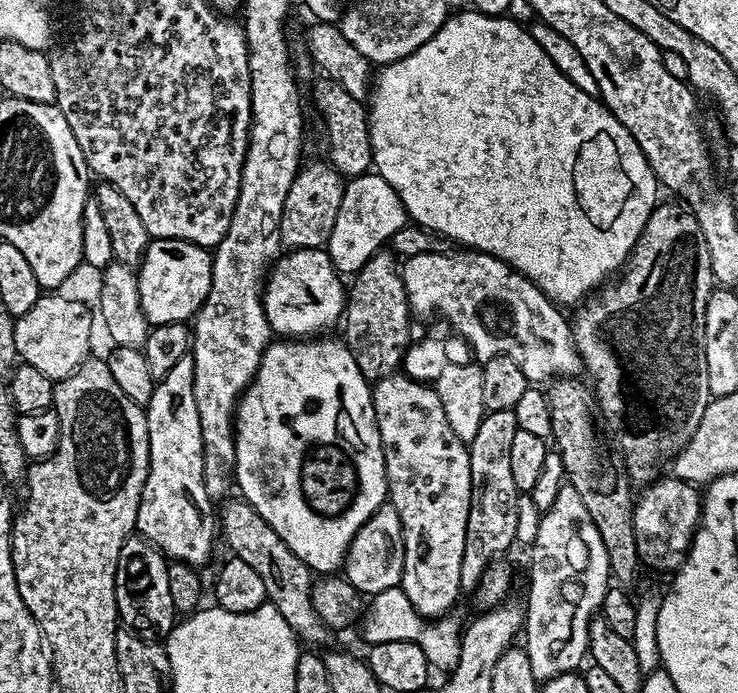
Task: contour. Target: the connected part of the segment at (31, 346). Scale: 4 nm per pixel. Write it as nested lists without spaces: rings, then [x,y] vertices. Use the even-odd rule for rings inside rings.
[[[57,294],[41,295],[26,314],[15,319],[14,344],[19,359],[54,382],[68,376],[89,355],[92,316],[94,320],[93,309],[84,304]]]

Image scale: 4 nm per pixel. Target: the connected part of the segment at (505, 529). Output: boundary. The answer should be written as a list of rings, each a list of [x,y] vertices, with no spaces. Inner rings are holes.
[[[512,410],[490,412],[481,418],[481,425],[468,444],[470,458],[470,514],[466,518],[466,550],[462,550],[461,593],[475,593],[484,571],[501,559],[508,547],[516,544],[518,502],[521,493],[514,486],[510,471],[510,449],[516,433]]]

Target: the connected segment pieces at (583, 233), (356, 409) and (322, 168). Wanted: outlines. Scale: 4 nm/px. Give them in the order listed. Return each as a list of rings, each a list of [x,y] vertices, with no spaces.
[[[475,10],[467,11],[457,16],[456,13],[449,15],[434,38],[430,38],[430,42],[418,46],[418,50],[406,58],[383,65],[375,73],[370,99],[366,104],[374,172],[397,191],[411,223],[444,237],[445,241],[457,240],[460,243],[457,245],[465,249],[485,252],[504,260],[527,280],[537,284],[557,306],[579,305],[628,263],[632,248],[658,203],[658,181],[638,142],[629,134],[626,126],[622,126],[622,122],[618,122],[618,118],[614,118],[612,111],[605,108],[596,96],[586,94],[586,90],[578,90],[578,86],[574,86],[574,82],[570,82],[570,78],[566,78],[566,74],[562,74],[554,62],[550,62],[546,50],[538,46],[531,31],[523,23],[507,15],[487,16]]]
[[[280,338],[269,343],[268,349],[260,360],[256,371],[256,377],[248,383],[244,395],[236,406],[236,471],[234,484],[239,495],[248,501],[270,526],[274,526],[274,534],[302,558],[306,567],[311,568],[316,574],[332,574],[343,565],[344,557],[348,554],[350,542],[358,534],[358,530],[388,499],[388,479],[386,478],[386,466],[384,465],[384,451],[382,450],[382,438],[378,434],[378,422],[374,418],[374,406],[372,405],[372,389],[370,380],[362,374],[354,357],[350,354],[348,345],[343,339],[324,340],[328,338]]]
[[[305,163],[301,167],[290,186],[290,194],[286,194],[286,206],[282,210],[280,242],[285,249],[324,248],[327,245],[339,203],[342,202],[344,185],[345,181],[331,163]]]

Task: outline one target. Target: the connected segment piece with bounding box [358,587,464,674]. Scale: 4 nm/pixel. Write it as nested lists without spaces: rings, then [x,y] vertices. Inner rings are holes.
[[[391,587],[371,597],[358,621],[359,628],[360,636],[368,646],[381,645],[383,642],[414,642],[426,654],[429,667],[443,674],[451,673],[461,658],[464,626],[456,614],[439,617],[436,621],[424,619],[414,610],[413,603],[401,587]]]

